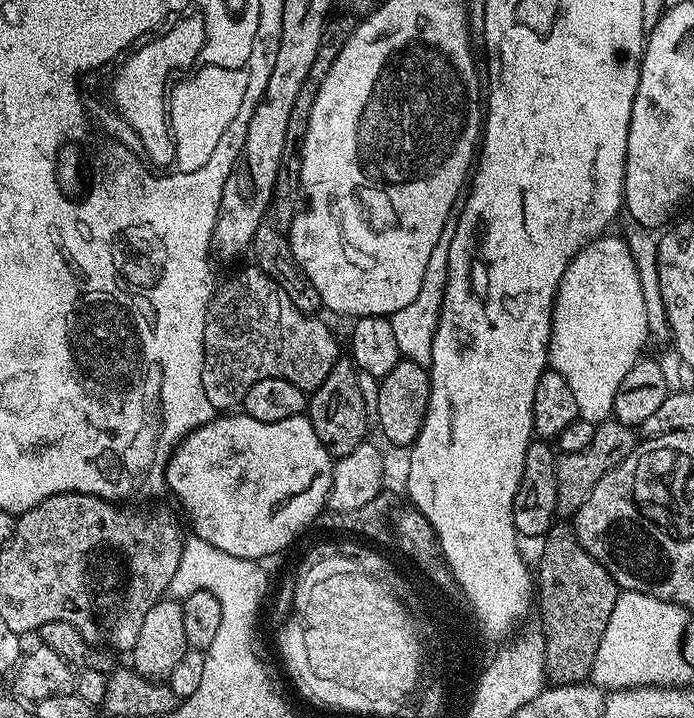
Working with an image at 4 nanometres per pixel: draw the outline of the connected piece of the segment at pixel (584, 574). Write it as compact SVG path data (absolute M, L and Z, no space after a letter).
M571 523L553 524L547 536L543 537L542 544L544 549L540 552L540 569L535 569L534 578L538 587L538 608L540 604L539 623L542 625L545 638L547 679L556 686L578 684L591 677L594 654L598 654L598 642L602 642L602 634L606 634L606 622L610 622L614 602L622 589L616 585L606 566L602 566L593 556L586 554L586 550L578 542L576 529Z

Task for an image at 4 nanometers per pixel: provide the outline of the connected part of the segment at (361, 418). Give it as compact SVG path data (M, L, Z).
M341 358L326 374L326 380L322 386L311 393L306 415L308 421L314 426L314 434L326 446L326 450L334 458L350 454L359 444L365 443L368 432L368 420L370 424L370 404L362 398L362 390L358 386L356 377L357 369L351 359Z

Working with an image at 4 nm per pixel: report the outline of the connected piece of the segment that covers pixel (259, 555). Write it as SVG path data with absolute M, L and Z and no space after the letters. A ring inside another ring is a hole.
M220 414L208 424L196 428L189 436L180 441L180 445L173 450L168 460L168 468L164 472L166 488L169 493L176 495L178 503L184 507L188 520L192 523L195 539L210 542L218 550L226 554L234 554L234 558L246 558L247 560L263 561L263 556L272 556L283 548L291 549L295 542L297 529L306 528L312 524L311 520L324 510L328 498L328 491L324 489L324 472L300 472L300 424L284 424L283 422L258 422L254 418L243 414Z

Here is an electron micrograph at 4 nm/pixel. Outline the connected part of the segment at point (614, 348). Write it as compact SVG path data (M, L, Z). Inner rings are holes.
M605 234L599 240L580 249L556 291L556 305L552 308L552 337L548 343L548 362L551 371L566 378L566 386L578 402L579 419L591 424L603 424L612 416L614 398L622 378L641 359L644 343L648 340L648 304L644 301L644 288L640 285L640 272L630 249L620 236Z

